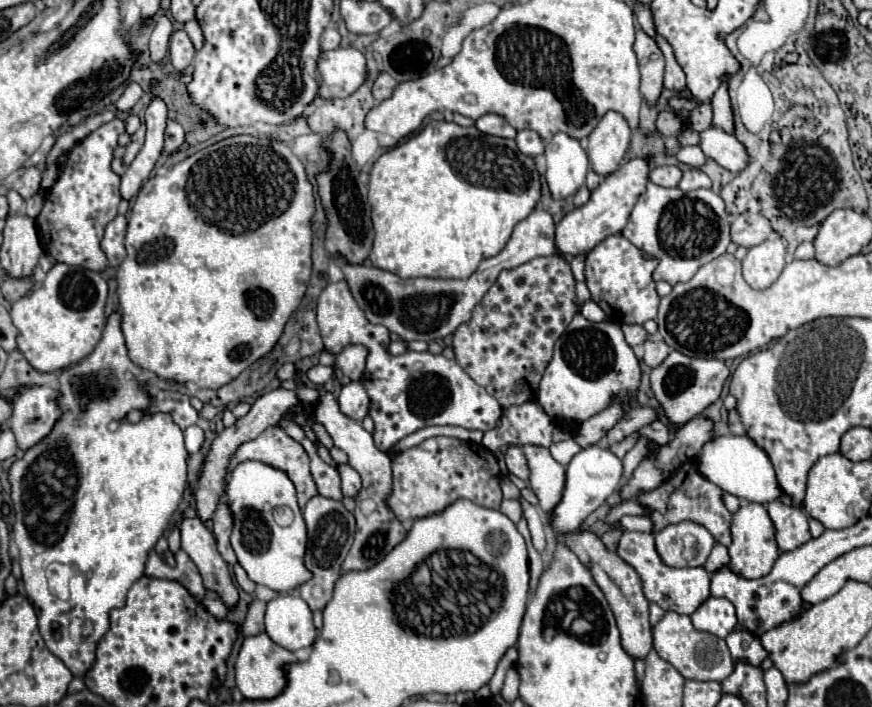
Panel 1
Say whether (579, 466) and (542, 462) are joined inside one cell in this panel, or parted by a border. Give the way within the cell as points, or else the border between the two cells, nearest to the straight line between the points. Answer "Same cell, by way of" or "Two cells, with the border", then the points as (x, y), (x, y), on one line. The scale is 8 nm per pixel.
Two cells, with the border (549, 528), (554, 516), (554, 509), (562, 500), (562, 495), (564, 494), (566, 484), (565, 467)

